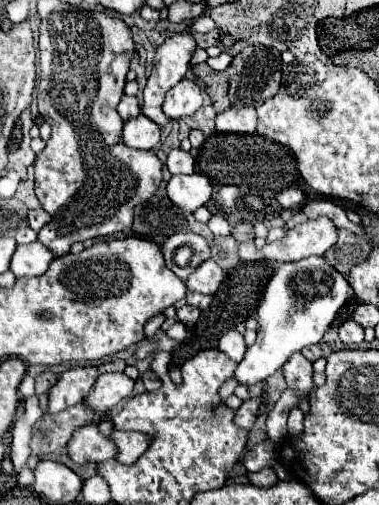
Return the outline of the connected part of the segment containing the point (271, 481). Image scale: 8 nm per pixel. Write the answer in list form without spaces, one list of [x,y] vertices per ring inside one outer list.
[[[264,467],[264,469],[256,471],[256,473],[248,473],[248,479],[256,487],[272,487],[278,481],[278,477],[274,475],[274,471],[270,467]]]

